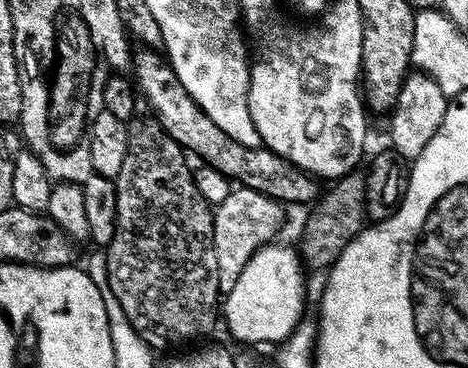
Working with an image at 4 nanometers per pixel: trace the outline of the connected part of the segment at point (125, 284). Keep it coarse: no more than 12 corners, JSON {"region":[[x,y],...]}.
{"region":[[136,117],[105,286],[171,352],[221,306],[215,215]]}

